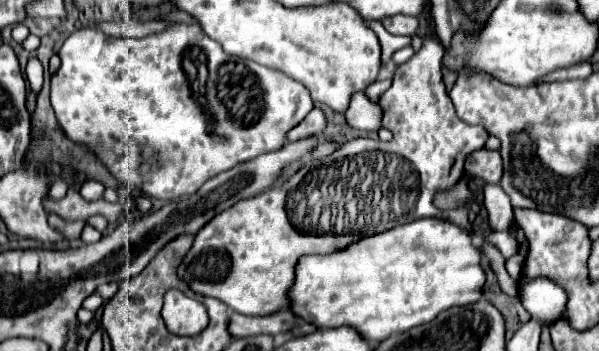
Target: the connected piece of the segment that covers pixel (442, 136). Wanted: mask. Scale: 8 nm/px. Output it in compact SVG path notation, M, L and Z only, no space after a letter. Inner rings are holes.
M430 38L422 50L406 64L398 66L392 86L378 98L382 108L382 128L390 128L394 138L390 142L376 140L348 140L332 156L314 160L302 168L300 174L286 184L266 190L248 200L240 200L232 208L214 216L202 232L196 234L194 244L178 268L180 276L194 292L212 296L228 304L230 310L246 316L270 316L292 306L290 288L296 278L296 264L308 254L334 254L364 236L386 232L392 224L408 224L418 218L444 218L460 226L470 226L466 204L454 210L440 210L434 204L436 192L448 192L464 174L464 160L470 152L484 148L488 132L480 126L464 124L452 106L452 100L442 82L444 48Z

